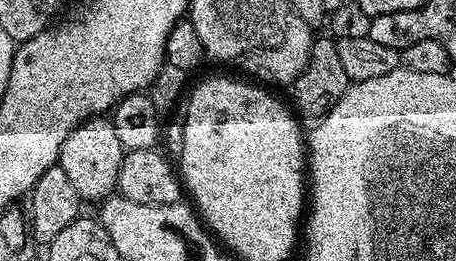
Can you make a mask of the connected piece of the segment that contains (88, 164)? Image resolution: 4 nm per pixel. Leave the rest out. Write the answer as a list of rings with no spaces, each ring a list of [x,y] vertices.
[[[93,118],[79,124],[70,134],[70,138],[66,138],[60,151],[58,167],[66,170],[74,190],[78,190],[81,201],[103,202],[117,191],[118,172],[124,161],[125,151],[122,142],[118,142],[118,134],[111,119]]]

